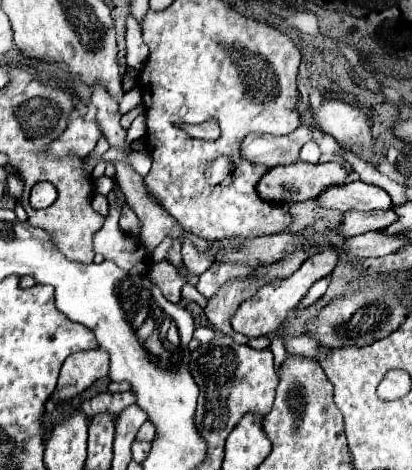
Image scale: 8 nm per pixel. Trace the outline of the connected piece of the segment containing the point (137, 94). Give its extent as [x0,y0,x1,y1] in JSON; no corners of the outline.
[119,88,142,116]

